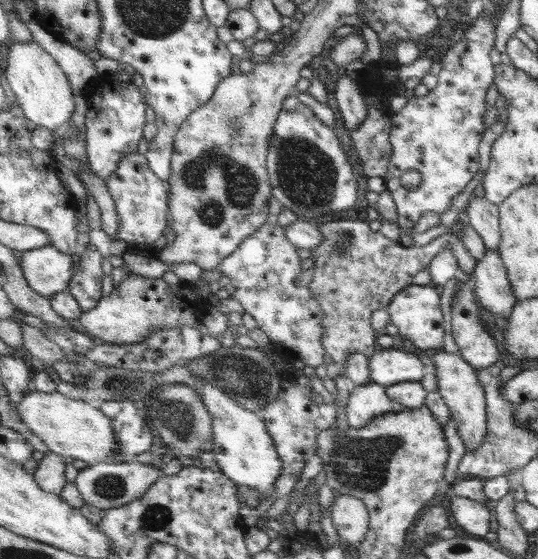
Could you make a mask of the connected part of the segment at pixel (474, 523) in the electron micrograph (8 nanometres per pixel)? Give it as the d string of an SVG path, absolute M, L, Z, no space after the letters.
M450 496L445 505L455 522L467 533L483 538L489 532L491 513L485 504L465 497Z

